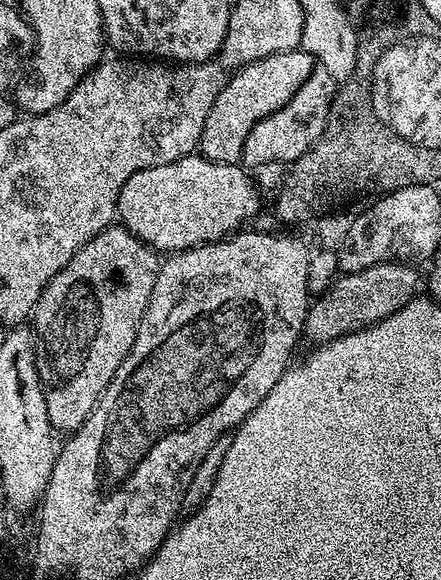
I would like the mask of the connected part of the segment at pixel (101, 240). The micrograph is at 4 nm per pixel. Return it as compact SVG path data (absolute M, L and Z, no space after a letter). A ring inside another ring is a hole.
M113 226L86 242L45 286L30 324L38 341L46 410L57 433L71 434L86 422L118 366L128 357L161 263L161 257L135 234Z

